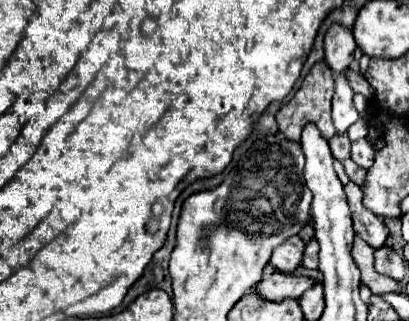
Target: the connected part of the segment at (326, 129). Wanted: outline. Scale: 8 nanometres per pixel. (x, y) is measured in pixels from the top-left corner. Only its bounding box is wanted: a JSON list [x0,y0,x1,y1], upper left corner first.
[277,61,335,141]

